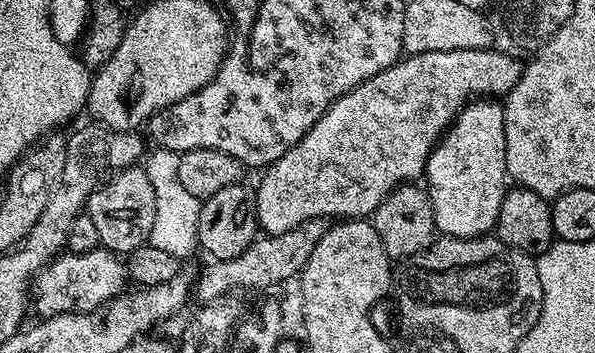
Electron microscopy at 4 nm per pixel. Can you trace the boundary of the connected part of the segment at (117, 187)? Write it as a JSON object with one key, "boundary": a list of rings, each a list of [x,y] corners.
{"boundary":[[[137,164],[120,174],[109,178],[104,185],[99,186],[90,196],[86,212],[90,220],[98,228],[98,236],[103,249],[112,251],[117,256],[127,256],[133,250],[145,245],[151,239],[154,228],[154,216],[156,215],[156,197],[154,196],[154,184],[150,184],[150,176],[143,165]]]}

